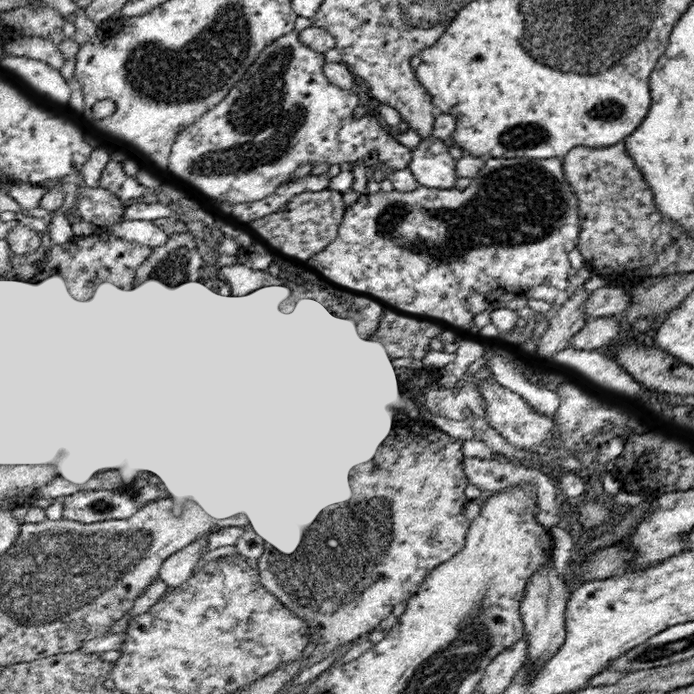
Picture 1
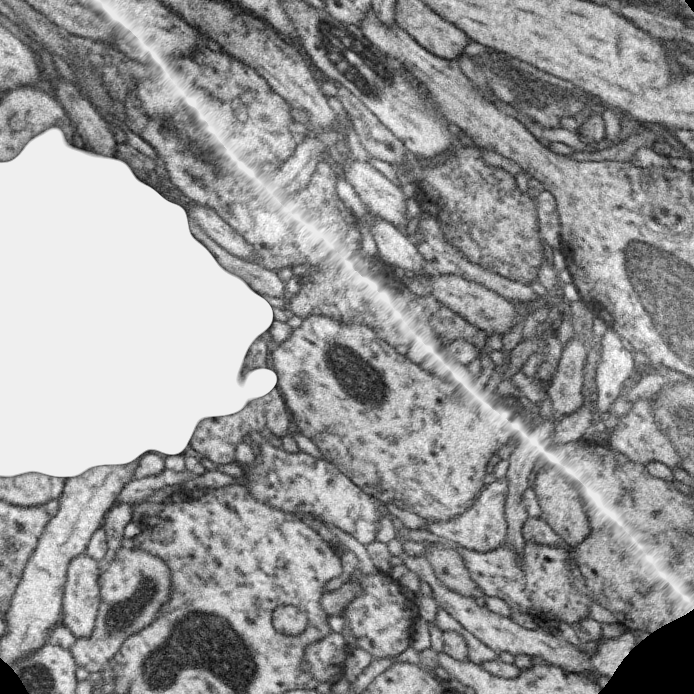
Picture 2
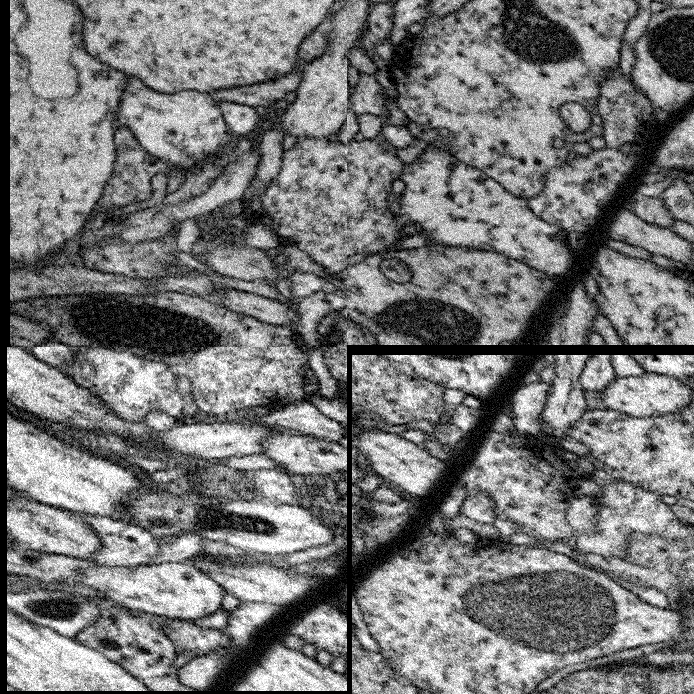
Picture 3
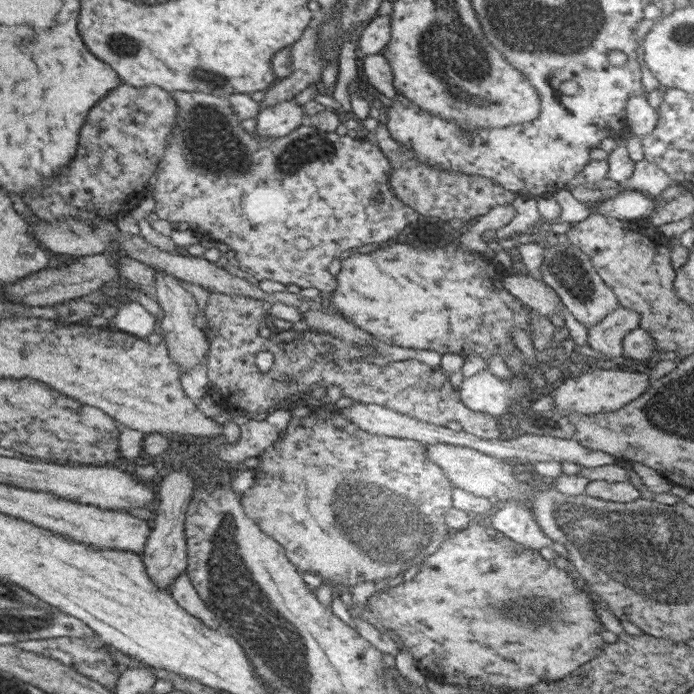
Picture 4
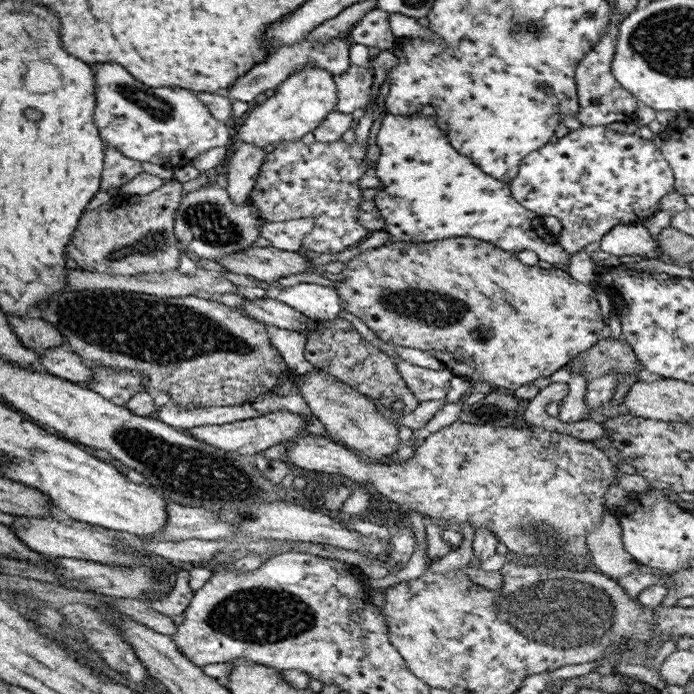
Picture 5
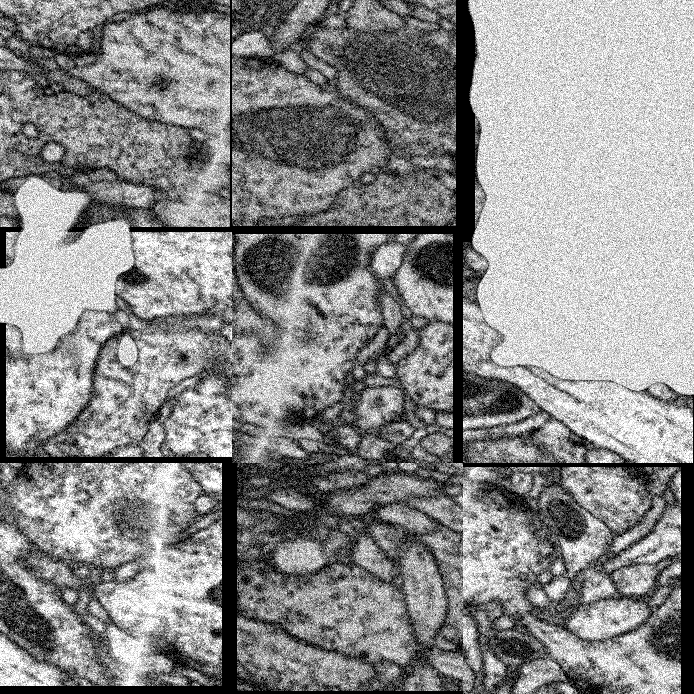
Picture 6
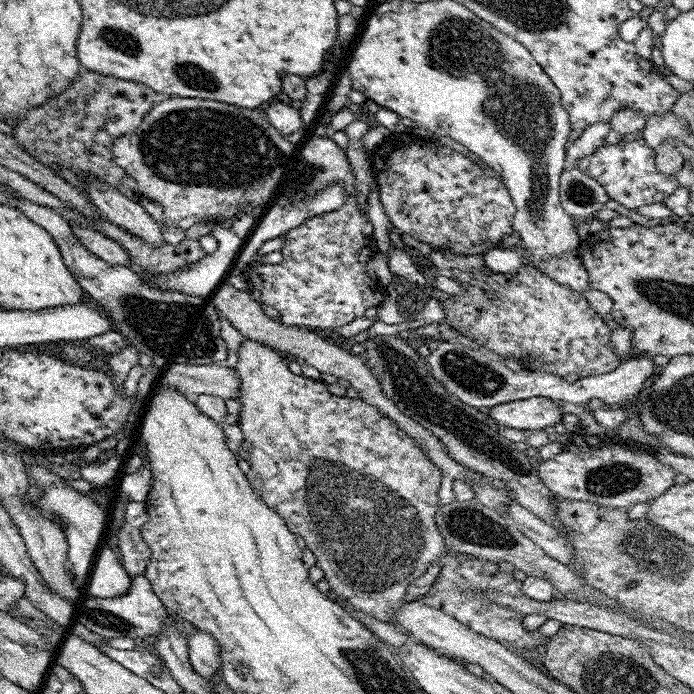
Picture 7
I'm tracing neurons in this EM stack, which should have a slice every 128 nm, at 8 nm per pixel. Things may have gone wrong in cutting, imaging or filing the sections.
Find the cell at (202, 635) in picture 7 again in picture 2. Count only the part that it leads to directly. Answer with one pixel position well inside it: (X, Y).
(445, 39)

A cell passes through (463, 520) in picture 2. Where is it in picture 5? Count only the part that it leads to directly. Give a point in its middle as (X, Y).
(572, 408)

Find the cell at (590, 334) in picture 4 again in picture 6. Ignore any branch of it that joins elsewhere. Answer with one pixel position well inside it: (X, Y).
(597, 585)

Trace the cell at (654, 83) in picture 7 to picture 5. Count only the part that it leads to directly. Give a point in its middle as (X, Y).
(513, 38)

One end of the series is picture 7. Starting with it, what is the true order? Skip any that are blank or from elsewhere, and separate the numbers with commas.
7, 1, 4, 6, 2, 3, 5

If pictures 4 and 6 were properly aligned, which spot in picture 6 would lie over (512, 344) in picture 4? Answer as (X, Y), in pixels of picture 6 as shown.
(500, 573)

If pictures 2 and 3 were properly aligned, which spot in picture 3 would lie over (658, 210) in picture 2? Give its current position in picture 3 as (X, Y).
(438, 647)

